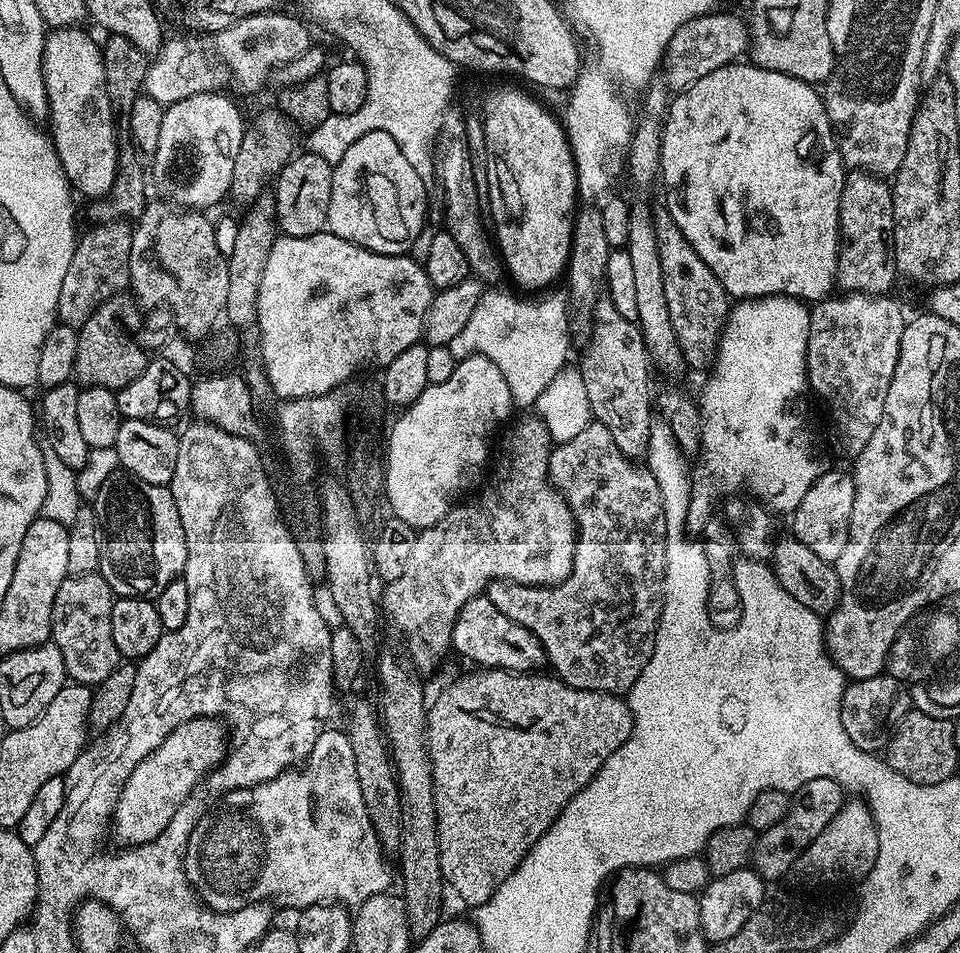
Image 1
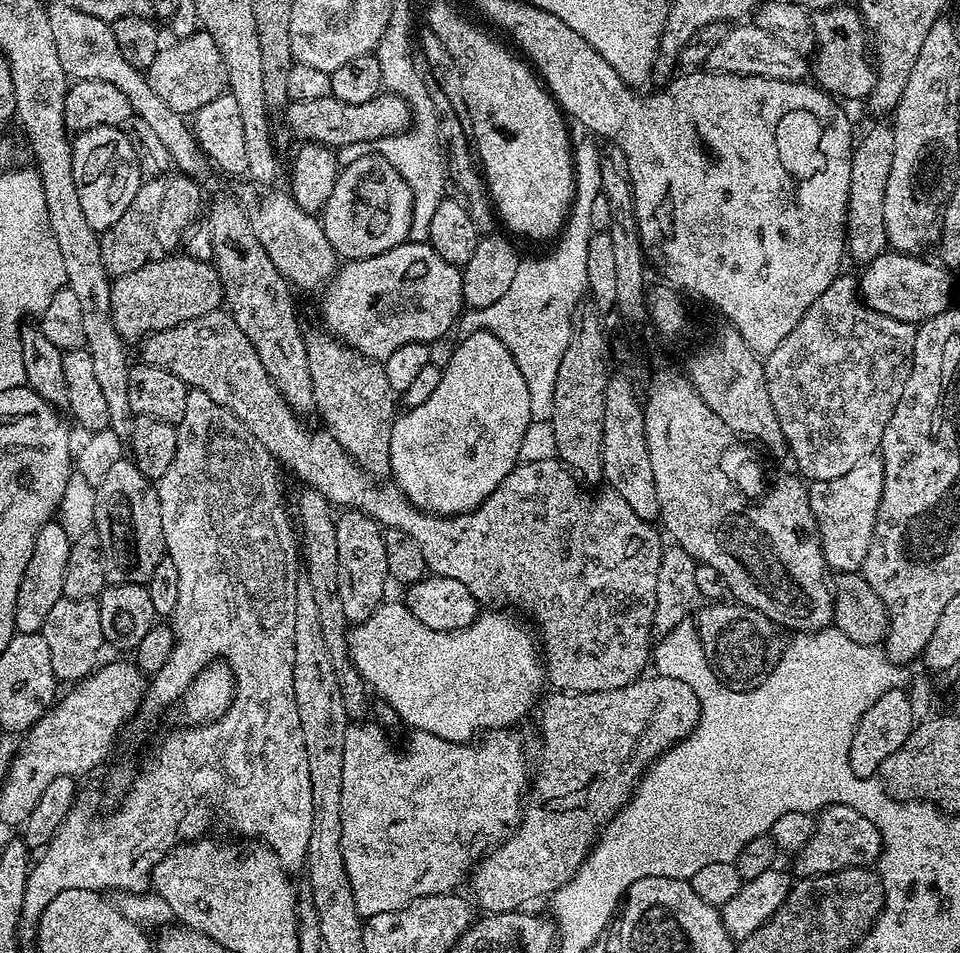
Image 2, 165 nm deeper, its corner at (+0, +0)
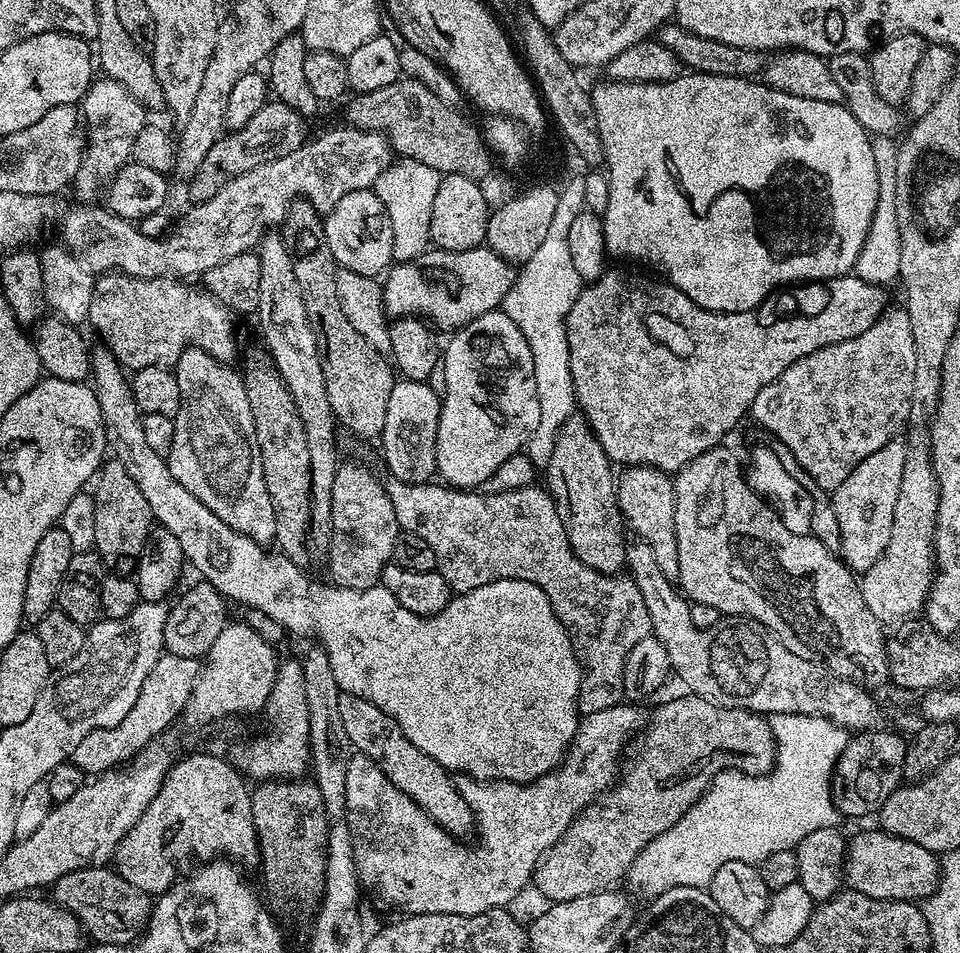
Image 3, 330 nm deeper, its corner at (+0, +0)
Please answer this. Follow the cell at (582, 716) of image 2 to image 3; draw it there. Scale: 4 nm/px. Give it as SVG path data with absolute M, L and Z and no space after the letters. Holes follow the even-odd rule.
M683 694L677 700L668 700L665 704L657 706L653 712L647 717L646 723L639 733L640 741L636 744L636 761L632 765L627 765L626 771L623 773L622 779L611 790L603 793L599 798L587 804L574 818L574 822L562 834L562 838L549 852L544 853L544 857L540 860L534 873L534 888L545 896L545 901L555 902L558 900L573 900L574 898L582 898L586 894L594 894L602 892L613 887L615 880L623 881L628 875L628 868L634 862L634 858L638 858L638 854L648 843L654 838L658 838L658 834L662 834L666 830L670 830L670 826L674 826L674 822L678 822L678 818L682 818L682 814L686 814L686 810L690 810L690 806L694 806L694 802L698 802L698 798L705 792L712 783L712 779L720 772L735 770L738 772L746 772L749 774L767 774L771 772L773 764L776 763L776 739L772 733L772 725L761 713L748 712L745 708L727 708L726 706L718 706L714 702L704 700L700 696L691 694Z

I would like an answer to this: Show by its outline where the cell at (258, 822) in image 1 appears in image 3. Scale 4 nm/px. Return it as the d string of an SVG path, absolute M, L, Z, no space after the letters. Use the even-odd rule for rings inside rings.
M621 702L610 706L610 710L598 710L598 714L590 714L583 717L580 721L580 731L576 733L575 740L568 746L568 751L563 760L560 762L559 768L547 772L544 776L540 776L536 780L529 780L527 784L516 784L513 780L474 780L471 776L464 774L455 781L456 788L461 792L462 798L470 806L470 810L475 816L475 827L480 830L480 845L477 848L467 848L457 837L446 831L442 826L438 825L413 801L410 797L403 793L398 786L390 782L386 774L381 770L379 765L366 755L356 754L348 761L348 769L346 770L346 806L348 811L346 819L350 826L350 834L352 835L352 845L354 846L354 858L356 859L356 871L359 872L360 878L365 889L368 888L376 895L376 900L380 904L385 904L388 908L397 908L397 913L417 916L418 914L482 914L491 908L503 908L511 905L511 900L523 890L529 887L530 881L533 879L535 870L540 860L544 857L544 853L557 844L562 838L562 834L574 822L577 814L583 810L587 804L591 804L601 794L609 791L617 783L618 777L622 772L622 764L620 768L620 751L624 748L624 743L628 740L628 735L639 733L646 723L646 712L643 707L637 706L632 702Z

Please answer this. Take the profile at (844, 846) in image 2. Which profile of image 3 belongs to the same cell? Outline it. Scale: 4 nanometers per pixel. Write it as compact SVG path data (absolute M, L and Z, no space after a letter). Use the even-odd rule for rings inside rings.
M883 830L860 832L849 839L844 854L844 874L849 889L870 894L879 900L923 901L935 892L940 883L940 865L937 853L918 846L906 838L891 836Z

